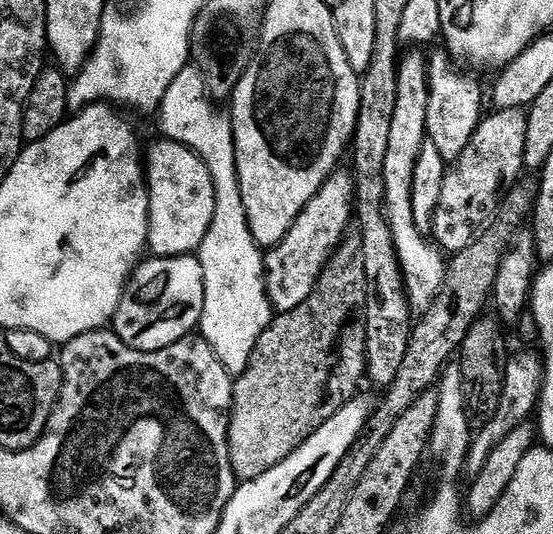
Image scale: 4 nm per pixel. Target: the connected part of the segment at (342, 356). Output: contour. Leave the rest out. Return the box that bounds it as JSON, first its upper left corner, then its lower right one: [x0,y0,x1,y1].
[229,225,369,482]

